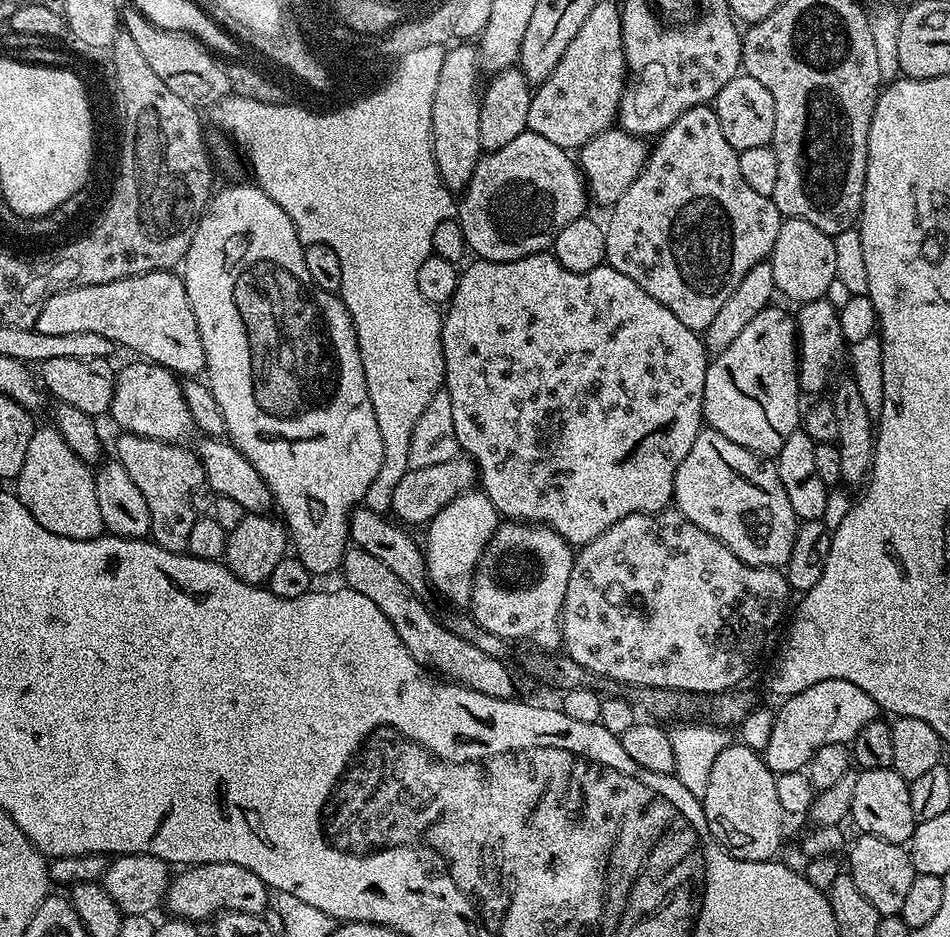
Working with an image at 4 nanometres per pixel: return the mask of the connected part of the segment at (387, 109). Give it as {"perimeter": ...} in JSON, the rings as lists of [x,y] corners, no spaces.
{"perimeter":[[[443,43],[426,45],[421,49],[411,51],[408,59],[404,60],[403,67],[400,67],[399,75],[395,76],[395,81],[387,87],[387,91],[382,91],[380,95],[372,96],[372,99],[359,103],[359,107],[339,115],[310,116],[306,112],[297,111],[296,108],[271,108],[270,102],[255,101],[254,98],[233,94],[225,96],[214,108],[217,126],[225,128],[229,132],[227,135],[237,149],[244,148],[244,156],[248,159],[253,174],[256,175],[255,183],[267,196],[274,198],[274,202],[278,202],[278,206],[282,206],[282,210],[286,210],[286,214],[290,214],[290,222],[294,222],[294,230],[298,234],[300,243],[330,246],[330,250],[334,250],[334,254],[338,254],[338,262],[342,262],[342,286],[338,295],[344,301],[356,331],[356,341],[362,358],[362,370],[366,374],[366,390],[370,394],[370,402],[374,406],[374,418],[378,422],[378,430],[382,434],[384,443],[384,465],[382,470],[378,470],[378,478],[374,478],[374,482],[366,490],[362,501],[363,507],[375,512],[387,513],[391,509],[394,486],[398,486],[398,482],[402,482],[402,478],[409,470],[407,454],[410,453],[411,432],[423,410],[434,398],[436,392],[442,388],[444,382],[444,355],[440,341],[442,316],[437,305],[426,302],[426,298],[422,298],[421,292],[418,291],[418,266],[422,266],[422,262],[426,262],[426,258],[433,255],[432,238],[438,222],[453,219],[458,212],[458,204],[454,199],[453,192],[442,182],[442,178],[438,174],[438,166],[434,162],[434,150],[432,149],[434,86],[438,86],[438,73],[442,71],[442,58],[445,51]]]}

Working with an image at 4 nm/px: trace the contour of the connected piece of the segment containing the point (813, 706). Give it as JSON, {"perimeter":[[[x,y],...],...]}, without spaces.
{"perimeter":[[[845,680],[818,682],[810,690],[802,690],[802,694],[787,697],[781,704],[784,705],[775,709],[774,730],[762,753],[765,766],[777,774],[801,771],[822,746],[851,745],[858,730],[877,720],[882,712],[866,690]]]}

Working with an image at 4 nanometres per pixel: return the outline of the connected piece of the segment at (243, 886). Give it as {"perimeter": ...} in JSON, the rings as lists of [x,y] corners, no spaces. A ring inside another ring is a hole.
{"perimeter":[[[198,864],[185,867],[171,877],[168,882],[166,908],[173,917],[182,920],[211,921],[221,912],[245,912],[259,916],[270,908],[270,889],[267,884],[254,874],[254,870],[246,870],[246,866],[233,864]]]}

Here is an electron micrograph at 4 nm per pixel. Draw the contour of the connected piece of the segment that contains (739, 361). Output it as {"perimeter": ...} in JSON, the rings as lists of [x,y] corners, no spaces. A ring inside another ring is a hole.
{"perimeter":[[[769,306],[754,314],[754,318],[743,328],[742,334],[734,338],[731,346],[726,346],[726,350],[715,353],[706,370],[704,383],[703,423],[718,434],[722,434],[722,438],[730,438],[730,442],[738,442],[738,446],[765,458],[779,456],[782,446],[786,446],[786,438],[797,432],[802,424],[796,321],[793,313],[776,307]]]}

